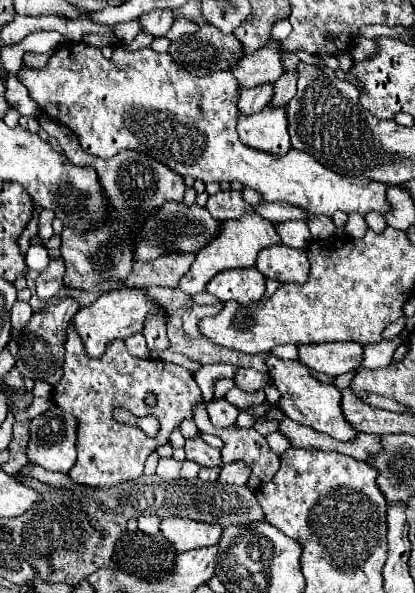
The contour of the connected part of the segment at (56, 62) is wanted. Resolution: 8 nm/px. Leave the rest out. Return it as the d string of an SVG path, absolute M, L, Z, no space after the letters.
M64 45L60 47L42 69L22 65L16 73L20 83L28 89L30 97L38 107L52 117L54 121L66 125L78 137L80 147L100 159L110 159L120 149L142 151L150 157L156 157L168 165L178 175L190 175L200 181L240 181L242 185L260 193L264 201L288 203L304 209L310 217L332 217L336 211L360 213L362 217L370 211L386 215L390 203L386 197L386 183L362 179L362 177L344 177L326 167L322 167L312 155L304 151L290 149L286 157L270 157L270 153L258 153L240 143L236 131L236 101L238 101L238 81L230 77L228 71L215 71L206 75L188 73L172 61L168 53L156 53L150 47L140 51L124 51L122 47L114 49L112 59L104 59L100 49L90 45Z

